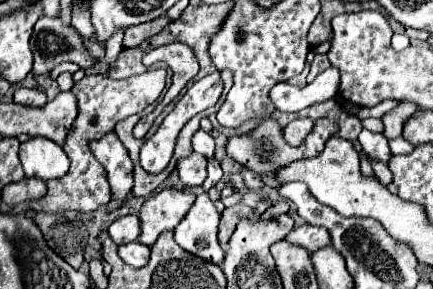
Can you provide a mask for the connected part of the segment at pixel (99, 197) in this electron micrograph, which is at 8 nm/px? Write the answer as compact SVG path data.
M149 69L141 75L129 77L129 79L109 79L107 75L85 75L79 83L73 87L73 95L77 97L77 119L71 125L71 131L67 135L67 141L63 145L67 157L71 159L71 167L65 177L47 181L47 195L39 201L31 201L33 211L43 213L65 213L67 209L91 213L101 205L107 205L111 201L111 187L107 183L107 173L103 165L95 159L93 151L89 149L91 141L99 141L105 133L115 129L115 123L143 111L147 105L155 103L165 87L165 69Z

